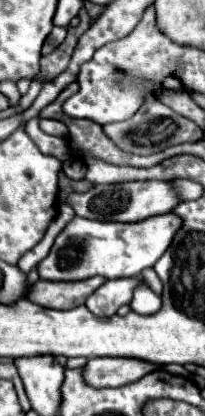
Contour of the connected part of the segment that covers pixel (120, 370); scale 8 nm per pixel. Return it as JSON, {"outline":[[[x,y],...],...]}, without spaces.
{"outline":[[[100,357],[90,359],[84,367],[84,381],[92,387],[122,387],[138,381],[140,377],[158,369],[148,361],[136,361],[130,357]]]}

